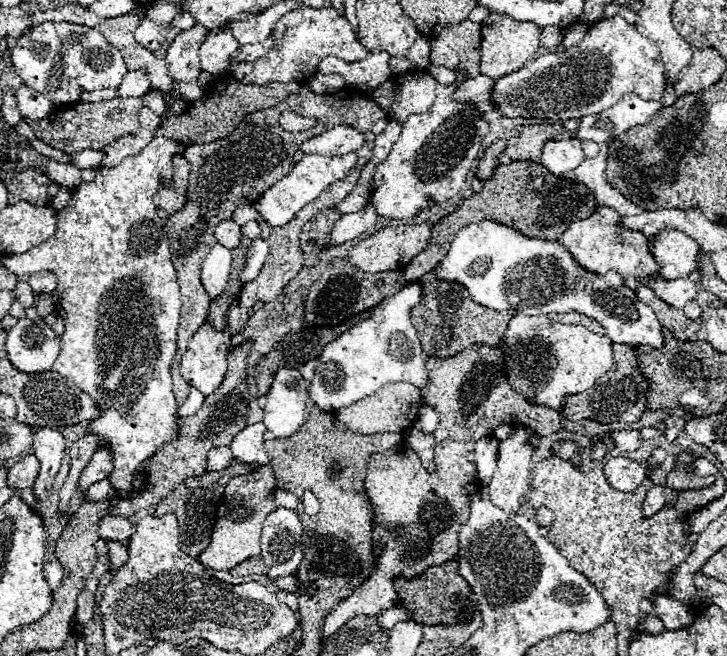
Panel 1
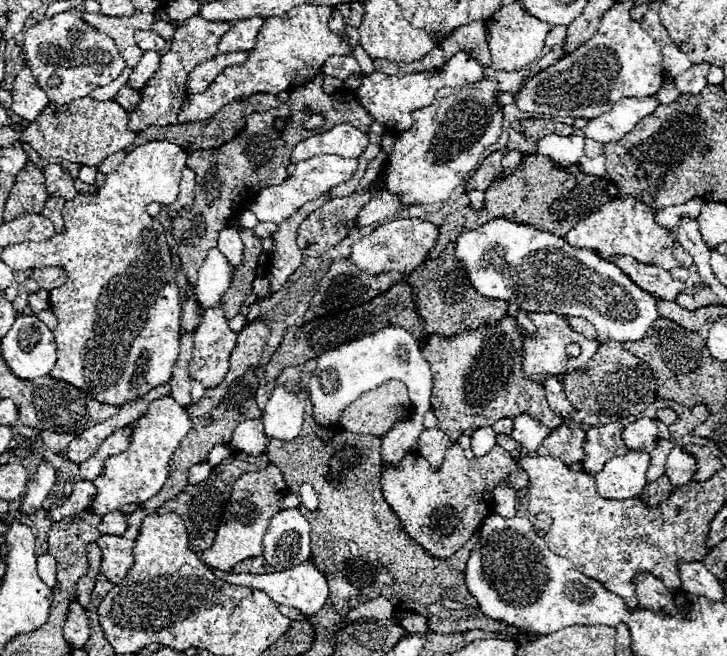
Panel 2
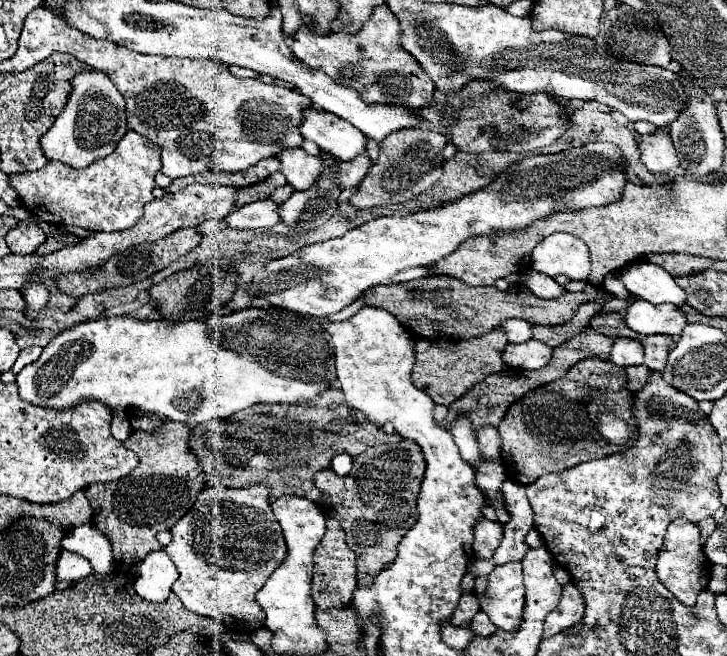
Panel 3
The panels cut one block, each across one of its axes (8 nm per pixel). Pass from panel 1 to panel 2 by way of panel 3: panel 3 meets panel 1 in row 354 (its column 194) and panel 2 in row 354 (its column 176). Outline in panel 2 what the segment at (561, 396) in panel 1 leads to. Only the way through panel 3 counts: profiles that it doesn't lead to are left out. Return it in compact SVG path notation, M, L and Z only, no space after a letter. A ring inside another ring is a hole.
M530 312L528 314L530 320L534 322L536 326L536 334L524 334L524 342L522 342L522 370L524 370L524 378L530 378L538 384L546 384L546 376L552 374L552 376L562 376L562 374L568 374L568 372L574 372L574 370L586 370L590 358L598 352L600 348L600 342L592 342L590 338L574 332L568 328L568 322L564 316L558 316L558 314L538 314L538 312ZM568 344L578 344L582 354L578 358L572 358L566 354L566 346Z

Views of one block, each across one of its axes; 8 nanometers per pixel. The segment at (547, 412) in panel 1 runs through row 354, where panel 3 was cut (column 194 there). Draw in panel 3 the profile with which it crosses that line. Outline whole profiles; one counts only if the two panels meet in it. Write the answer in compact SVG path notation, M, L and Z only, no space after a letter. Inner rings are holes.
M164 422L164 426L160 426L154 432L144 432L144 430L132 432L130 438L124 442L124 446L138 454L140 464L128 476L120 480L106 482L106 484L94 482L86 488L86 496L94 510L92 522L110 540L116 562L138 564L146 558L148 552L160 550L162 544L156 540L156 534L162 530L170 530L194 506L198 494L204 488L204 474L202 474L200 462L190 450L190 434L192 430L186 424L176 424L176 422Z

